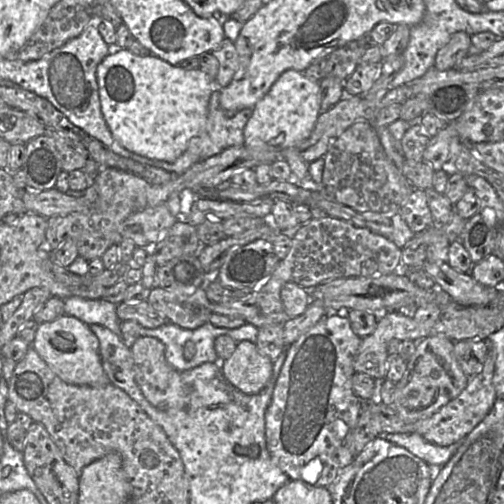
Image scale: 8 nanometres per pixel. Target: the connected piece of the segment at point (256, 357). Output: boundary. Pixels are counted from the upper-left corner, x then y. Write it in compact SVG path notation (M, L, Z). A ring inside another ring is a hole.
M248 340L238 342L232 355L219 363L226 380L250 395L260 393L273 373L273 361Z

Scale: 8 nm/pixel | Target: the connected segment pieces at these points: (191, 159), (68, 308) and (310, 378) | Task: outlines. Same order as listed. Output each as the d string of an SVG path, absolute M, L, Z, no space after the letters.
M215 80L214 91L212 92L209 102L206 128L198 136L190 140L187 150L181 156L179 156L175 162L168 163L161 160L153 160L132 152L134 160L144 165L161 168L168 172L177 175L182 175L195 163L213 157L229 147L243 146L244 128L252 115L253 108L246 108L239 112L237 111L224 112L220 107L220 95L221 95L221 88L217 87Z
M71 296L64 300L66 315L74 316L88 325L103 325L121 337L121 320L117 316L116 305L102 298L85 299L80 296Z
M334 312L327 314L287 347L285 362L265 412L265 435L272 460L290 480L303 481L302 470L311 467L311 461L318 460L322 464L322 471L317 481L311 485L328 487L340 470L355 459L345 445L345 437L356 426L364 402L368 402L356 396L352 389L352 377L356 373L354 362L361 340L353 331L347 314Z

